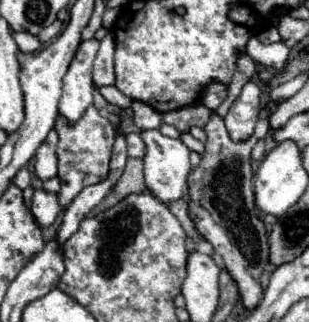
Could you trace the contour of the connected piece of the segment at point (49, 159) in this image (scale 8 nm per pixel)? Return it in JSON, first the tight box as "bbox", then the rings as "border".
{"bbox":[34,129,58,181],"border":[[[52,129],[48,133],[48,137],[44,139],[44,143],[38,147],[36,151],[36,165],[34,171],[36,175],[44,181],[56,175],[56,165],[58,165],[58,157],[56,157],[56,143],[58,143],[58,133]]]}

